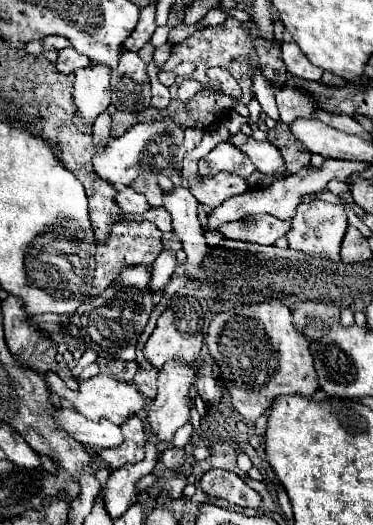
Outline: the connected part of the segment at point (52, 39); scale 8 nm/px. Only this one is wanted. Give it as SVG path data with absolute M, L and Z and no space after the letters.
M45 36L43 40L43 50L61 50L61 48L65 48L65 46L69 46L69 40L67 38L63 38L63 36Z

